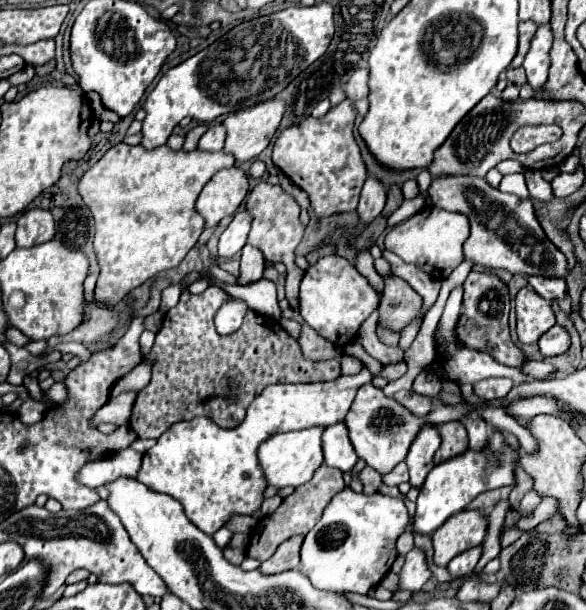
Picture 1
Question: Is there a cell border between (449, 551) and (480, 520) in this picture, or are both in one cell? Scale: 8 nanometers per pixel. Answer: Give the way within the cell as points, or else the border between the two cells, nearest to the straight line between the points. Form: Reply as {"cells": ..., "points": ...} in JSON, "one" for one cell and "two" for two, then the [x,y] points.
{"cells":"one","points":[[465,531]]}

